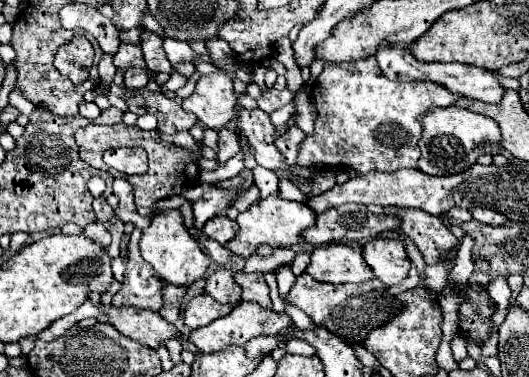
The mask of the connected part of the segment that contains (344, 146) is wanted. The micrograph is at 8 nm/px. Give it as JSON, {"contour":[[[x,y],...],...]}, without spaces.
{"contour":[[[375,56],[365,60],[357,60],[357,64],[343,64],[341,68],[325,66],[321,72],[321,80],[317,78],[313,86],[313,104],[317,110],[315,130],[311,136],[299,144],[299,166],[317,166],[317,168],[353,168],[359,176],[371,170],[381,172],[395,172],[401,168],[415,168],[417,166],[417,140],[421,138],[421,116],[435,108],[445,108],[457,102],[457,96],[445,92],[445,88],[437,88],[435,84],[393,84],[381,76],[377,68]]]}

